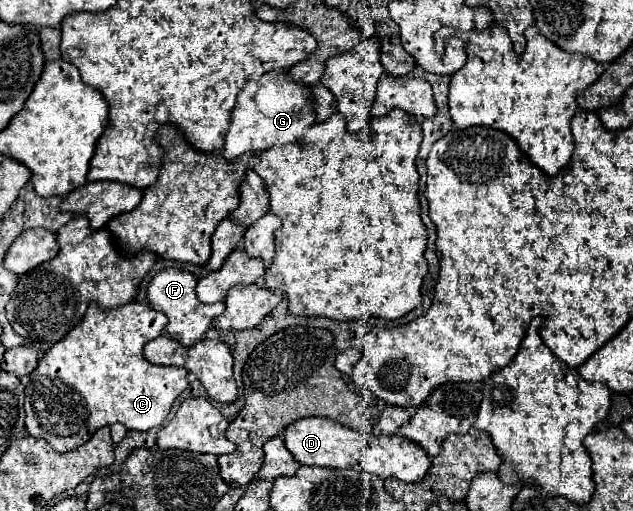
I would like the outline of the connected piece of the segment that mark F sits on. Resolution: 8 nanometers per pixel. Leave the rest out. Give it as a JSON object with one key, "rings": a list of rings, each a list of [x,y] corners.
{"rings":[[[169,267],[169,269],[159,271],[151,279],[149,289],[147,289],[147,299],[149,299],[151,307],[157,309],[157,311],[161,311],[161,313],[165,313],[169,317],[169,323],[165,327],[165,335],[171,337],[173,341],[179,341],[185,347],[201,341],[201,337],[205,335],[205,331],[211,327],[211,321],[225,311],[225,303],[203,305],[197,299],[197,295],[195,295],[195,285],[197,285],[197,279],[195,279],[193,273],[189,273],[185,269]]]}

